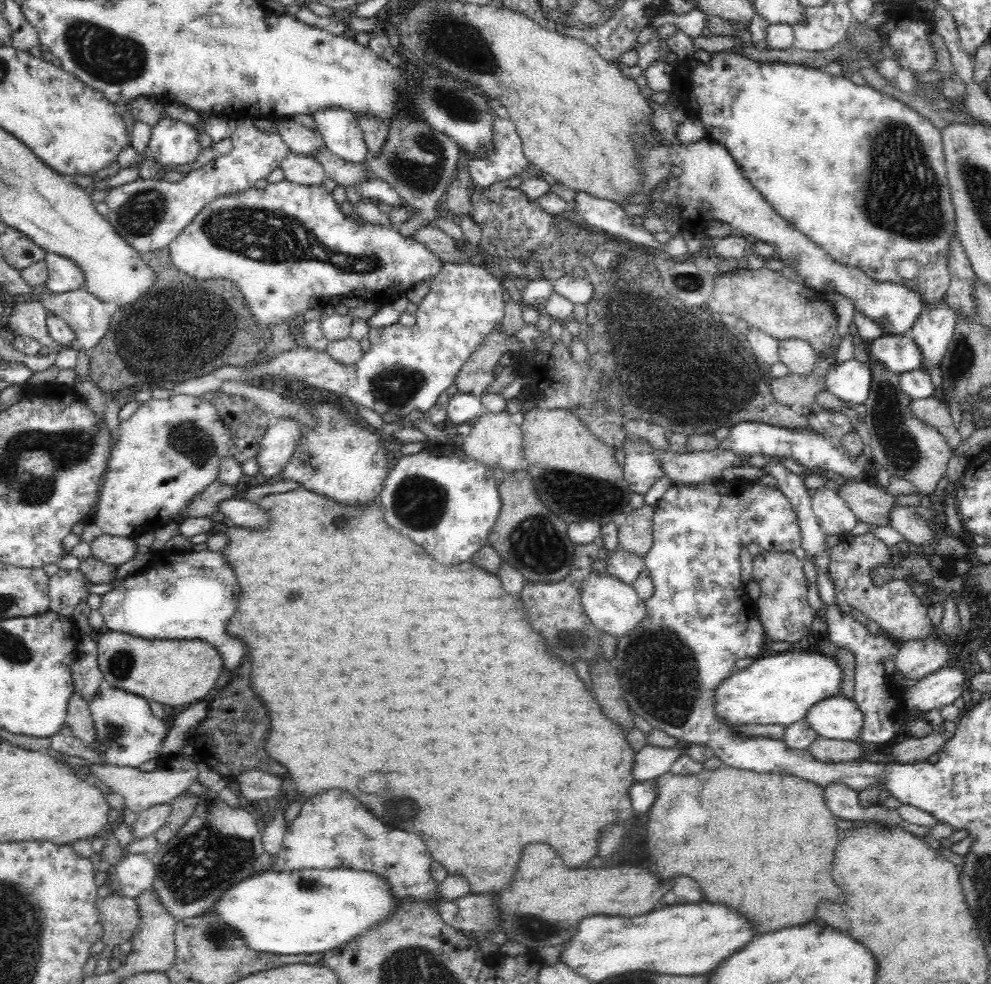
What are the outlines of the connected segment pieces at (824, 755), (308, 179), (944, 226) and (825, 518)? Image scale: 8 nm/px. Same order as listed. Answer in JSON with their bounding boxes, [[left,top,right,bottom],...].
[[806,736,862,761],[280,151,326,185],[678,51,957,308],[811,488,857,536]]

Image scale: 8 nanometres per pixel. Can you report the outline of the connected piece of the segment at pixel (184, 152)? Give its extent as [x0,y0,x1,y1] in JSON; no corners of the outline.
[150,116,198,166]

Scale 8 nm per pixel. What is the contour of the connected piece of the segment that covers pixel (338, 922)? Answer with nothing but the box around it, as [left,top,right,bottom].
[206,868,396,956]

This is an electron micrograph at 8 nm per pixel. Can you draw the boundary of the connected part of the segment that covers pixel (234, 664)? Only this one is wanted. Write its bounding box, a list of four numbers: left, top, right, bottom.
[97,550,244,674]

